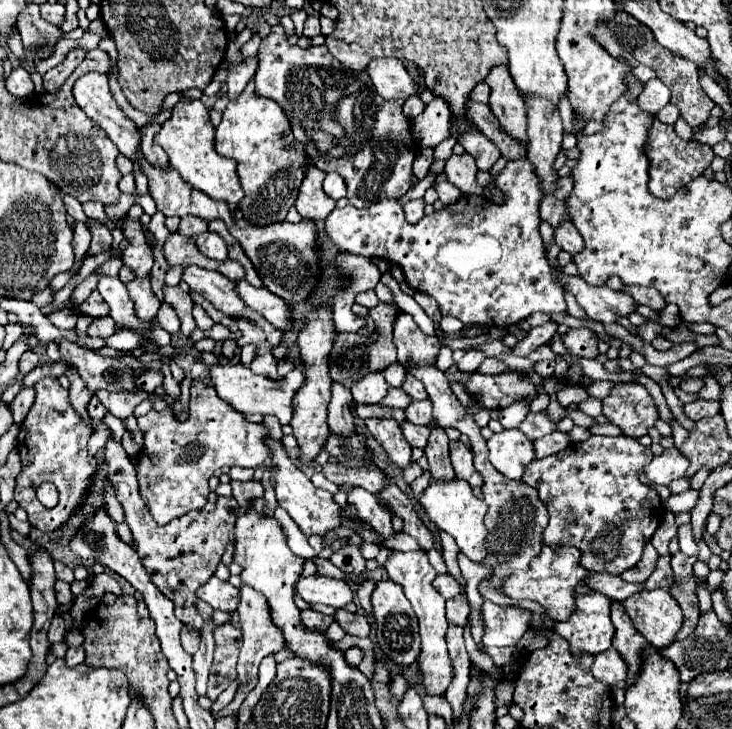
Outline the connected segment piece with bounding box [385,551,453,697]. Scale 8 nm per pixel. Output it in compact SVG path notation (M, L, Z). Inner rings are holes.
M393 551L389 561L385 563L385 569L397 585L403 587L405 597L415 609L415 615L419 619L419 633L421 633L421 655L419 655L419 673L421 673L421 685L425 687L427 695L441 695L445 697L445 691L453 679L453 665L447 653L445 633L447 633L447 619L445 619L445 599L431 587L431 581L437 577L437 571L431 567L425 551Z

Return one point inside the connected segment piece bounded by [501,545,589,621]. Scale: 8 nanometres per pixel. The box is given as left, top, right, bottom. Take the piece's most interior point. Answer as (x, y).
(551, 579)

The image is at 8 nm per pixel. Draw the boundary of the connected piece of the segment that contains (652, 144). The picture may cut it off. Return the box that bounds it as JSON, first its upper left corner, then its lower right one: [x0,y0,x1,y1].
[647,119,713,199]

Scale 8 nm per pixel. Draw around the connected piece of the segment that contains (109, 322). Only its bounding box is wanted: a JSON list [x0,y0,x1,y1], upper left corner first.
[87,317,115,335]

